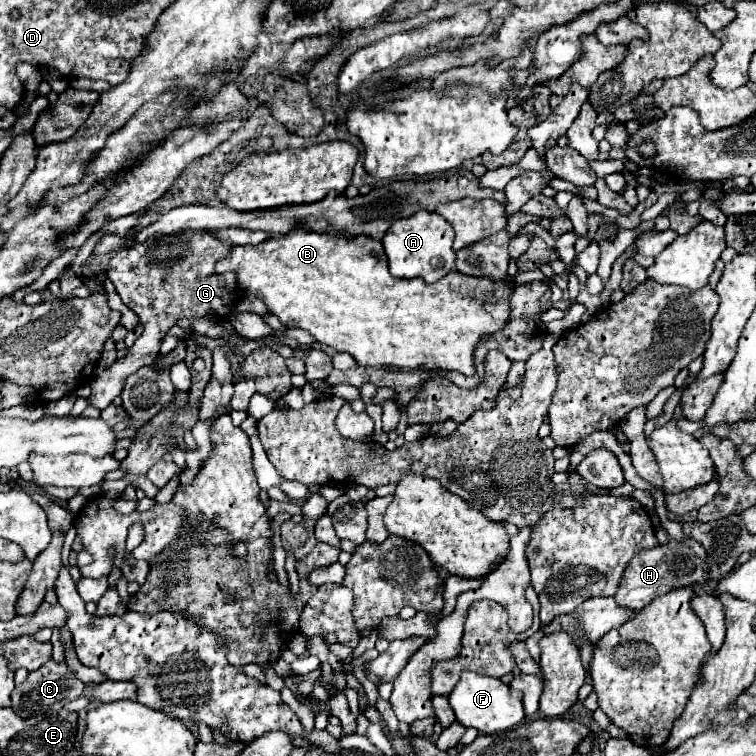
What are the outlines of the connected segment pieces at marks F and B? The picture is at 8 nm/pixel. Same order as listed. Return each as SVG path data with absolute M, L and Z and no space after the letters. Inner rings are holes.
M463 672L461 680L449 694L451 708L455 710L457 720L465 728L475 728L481 734L493 734L499 730L507 730L511 726L517 726L525 720L525 708L521 702L521 692L511 690L507 684L503 684L497 678L481 676L475 672Z
M301 228L289 234L277 234L259 246L235 246L231 256L217 262L219 274L229 270L237 274L239 286L263 300L269 312L283 324L311 332L317 342L351 354L361 366L395 364L407 370L443 368L465 376L475 374L475 346L483 338L489 338L505 328L509 320L509 298L515 288L509 274L501 282L493 282L493 278L463 276L457 270L451 270L435 284L425 284L423 278L393 278L379 240L369 236L347 238L313 234Z

